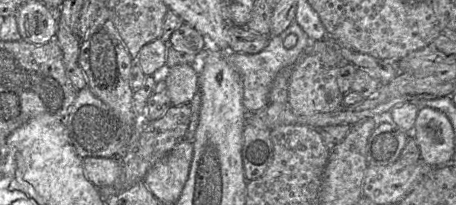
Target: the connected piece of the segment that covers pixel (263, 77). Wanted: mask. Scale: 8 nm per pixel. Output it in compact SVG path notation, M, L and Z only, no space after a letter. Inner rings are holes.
M288 27L278 35L271 38L270 43L260 52L254 54L228 52L227 61L240 74L243 88L243 106L247 112L256 112L269 103L269 93L276 75L284 68L293 66L303 53L301 41L297 40L291 48L284 46Z

